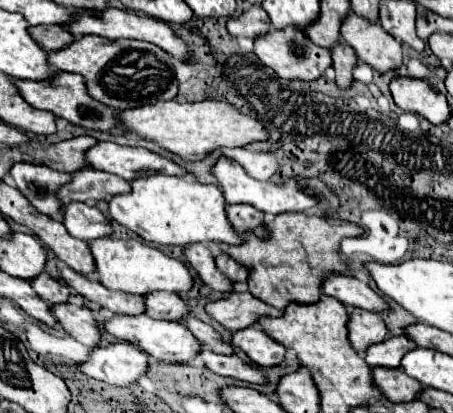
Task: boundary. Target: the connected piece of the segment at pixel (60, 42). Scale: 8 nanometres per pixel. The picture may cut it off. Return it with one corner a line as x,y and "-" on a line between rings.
57,25
29,27
29,35
37,41
37,45
41,45
41,49
47,49
47,51
61,49
73,41
73,35

